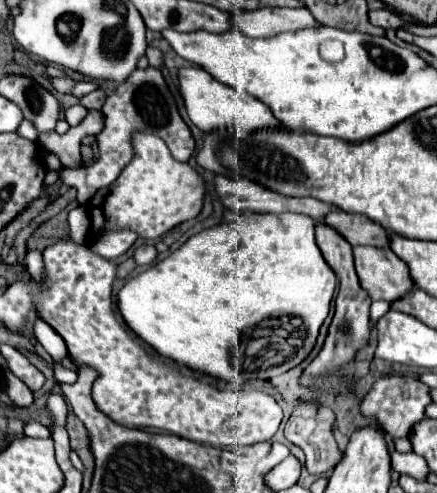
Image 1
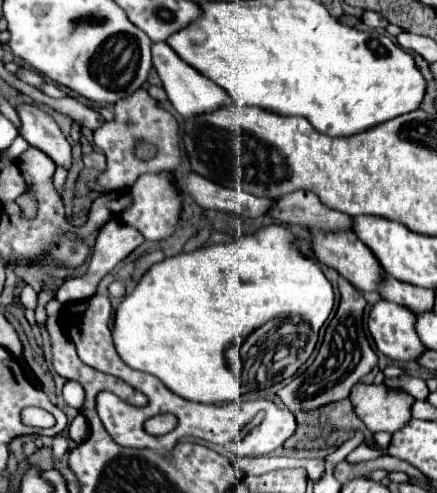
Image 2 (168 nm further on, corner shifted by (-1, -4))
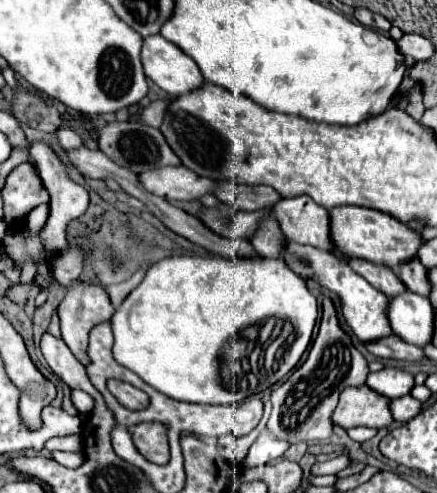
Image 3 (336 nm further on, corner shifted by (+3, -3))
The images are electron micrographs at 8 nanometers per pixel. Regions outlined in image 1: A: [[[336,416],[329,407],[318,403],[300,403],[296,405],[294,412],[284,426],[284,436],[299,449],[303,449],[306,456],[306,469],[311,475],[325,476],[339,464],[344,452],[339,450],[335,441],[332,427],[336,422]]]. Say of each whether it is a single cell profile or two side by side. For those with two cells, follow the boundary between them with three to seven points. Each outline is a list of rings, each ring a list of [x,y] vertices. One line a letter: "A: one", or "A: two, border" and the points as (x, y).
A: one

